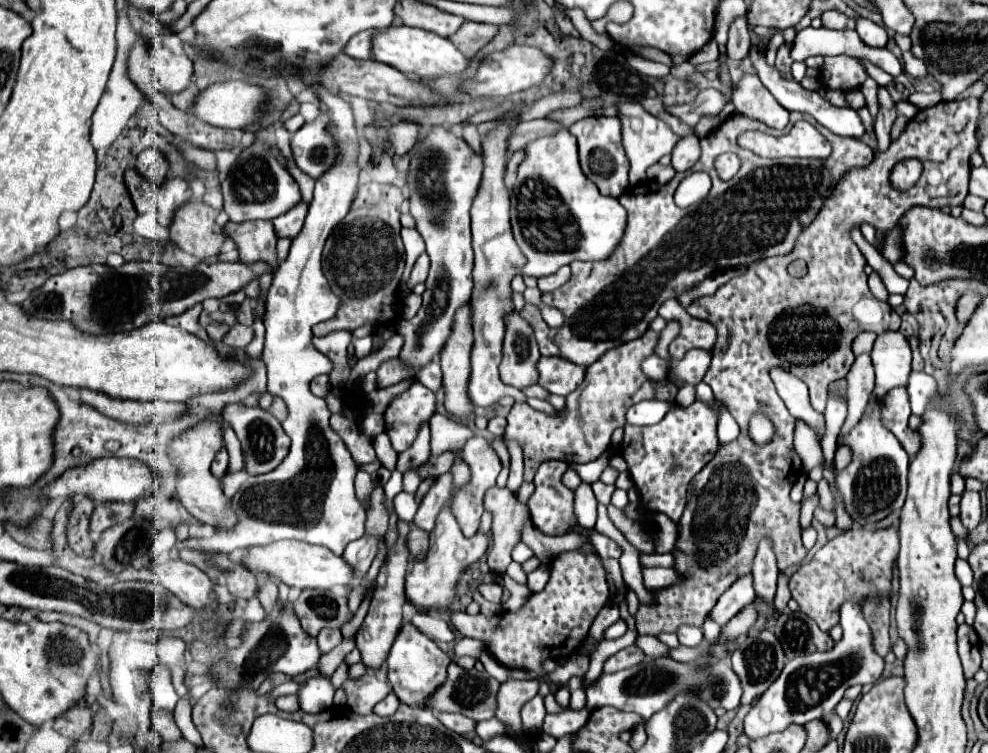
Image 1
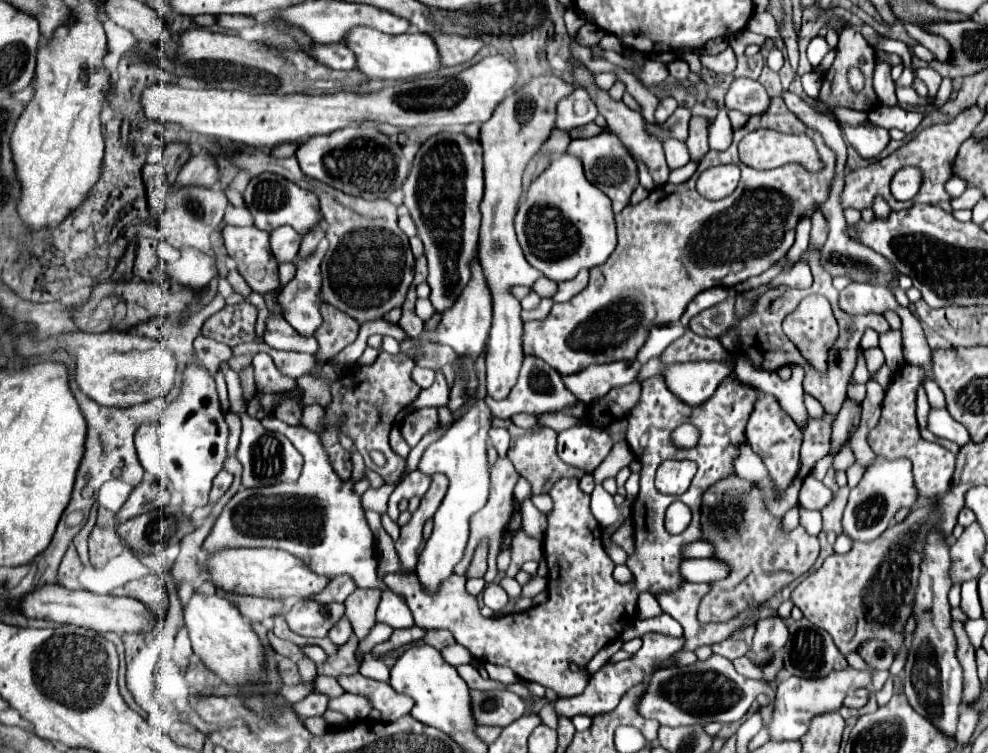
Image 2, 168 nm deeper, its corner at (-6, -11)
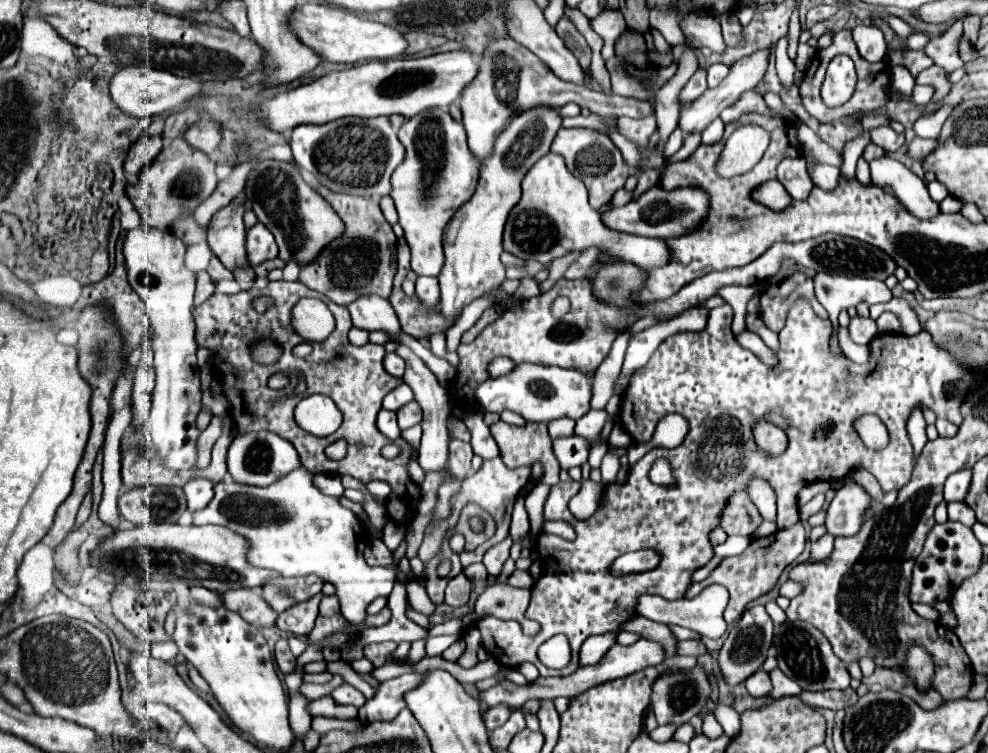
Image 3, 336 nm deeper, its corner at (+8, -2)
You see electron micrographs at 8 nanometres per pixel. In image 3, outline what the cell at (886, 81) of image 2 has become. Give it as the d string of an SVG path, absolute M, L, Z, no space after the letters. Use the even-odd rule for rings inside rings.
M858 25L852 29L854 41L858 45L860 55L866 61L882 61L886 55L886 41L884 33L878 27L868 27L868 25Z

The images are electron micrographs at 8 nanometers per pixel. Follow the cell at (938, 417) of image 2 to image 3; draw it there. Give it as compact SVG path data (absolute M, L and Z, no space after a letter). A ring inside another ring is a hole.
M936 419L936 429L938 429L940 437L952 437L958 431L958 427L954 423L950 423L948 419Z

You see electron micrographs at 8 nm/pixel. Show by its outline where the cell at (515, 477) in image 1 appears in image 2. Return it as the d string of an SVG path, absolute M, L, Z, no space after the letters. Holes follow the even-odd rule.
M530 500L522 504L522 528L528 536L536 540L542 540L546 532L546 516Z

